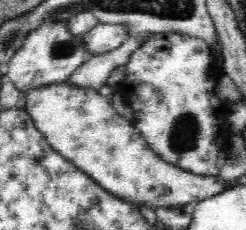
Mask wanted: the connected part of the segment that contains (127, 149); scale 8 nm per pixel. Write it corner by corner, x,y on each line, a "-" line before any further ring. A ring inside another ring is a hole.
57,83
39,87
26,93
25,110
35,123
36,130
44,135
50,146
63,155
66,160
92,178
106,192
128,202
134,207
146,206
156,211
158,208
175,208
187,203
200,203
228,188
230,182
216,180
214,176
198,176
164,161
146,144
143,136
127,120
112,108
110,100
96,90

